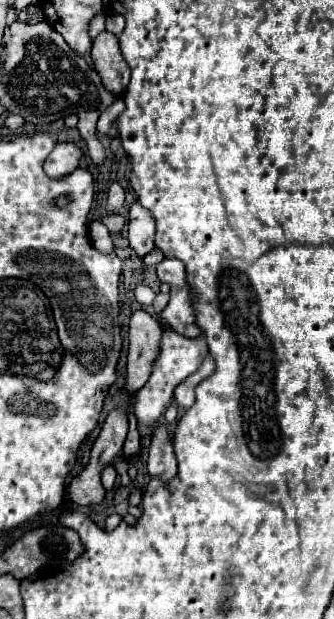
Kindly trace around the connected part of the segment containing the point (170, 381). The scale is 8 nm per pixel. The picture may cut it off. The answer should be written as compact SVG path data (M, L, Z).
M167 329L163 333L163 345L161 345L161 355L155 361L153 373L149 377L149 381L145 383L145 387L141 387L135 394L135 415L138 419L138 428L140 435L145 435L147 429L153 429L157 425L160 416L164 412L173 399L175 387L187 379L191 373L195 373L201 365L201 357L207 353L207 343L205 337L201 339L187 339L181 337L179 333L173 333L171 329Z

